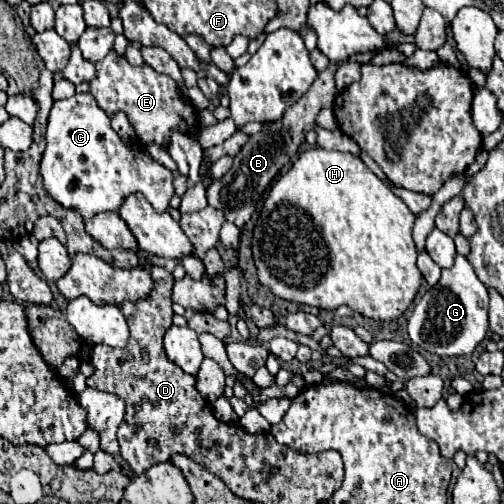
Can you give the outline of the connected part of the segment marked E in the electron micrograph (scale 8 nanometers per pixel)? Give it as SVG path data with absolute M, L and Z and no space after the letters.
M110 50L106 58L94 64L96 76L88 82L88 92L94 96L98 106L108 114L108 118L114 118L118 112L124 112L128 116L128 122L136 130L136 136L142 142L158 142L164 150L170 146L170 136L174 130L184 134L194 134L200 126L200 118L192 102L180 92L178 84L164 74L158 74L154 68L148 68L148 64L132 66L124 56L120 56L116 50Z

